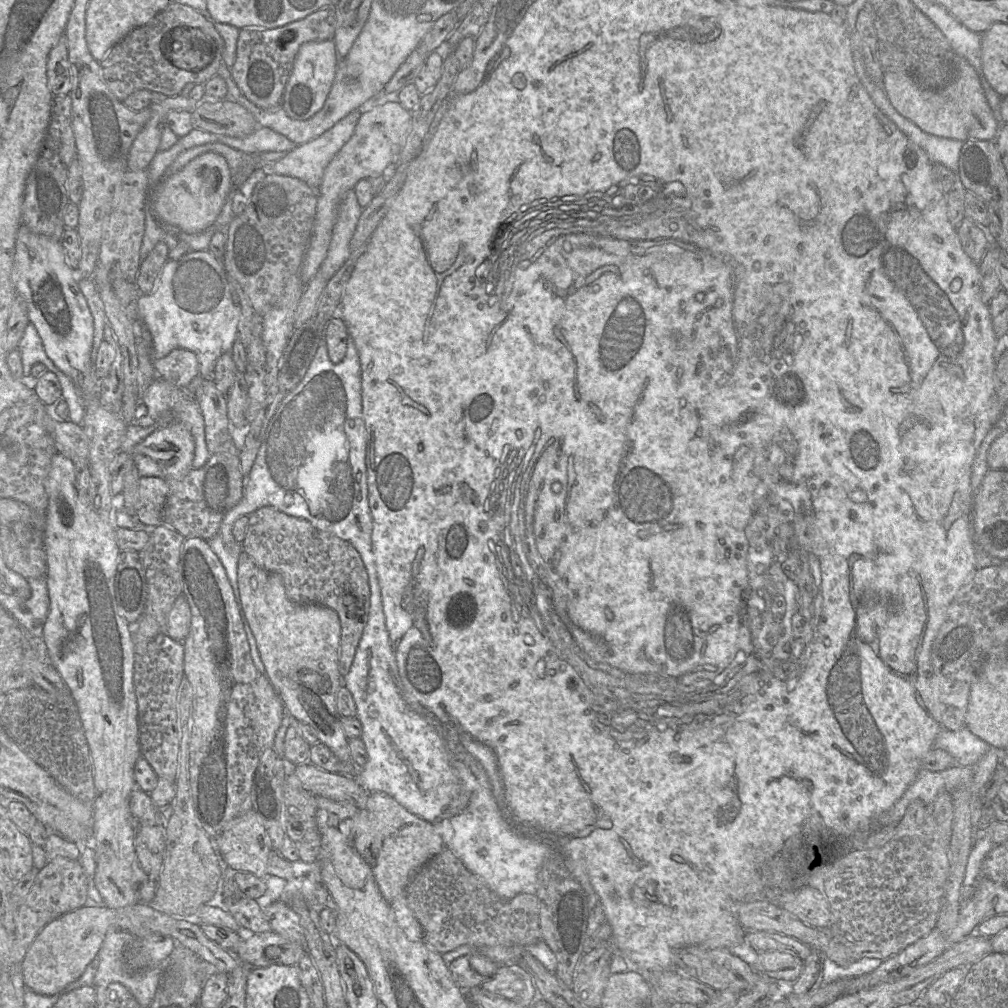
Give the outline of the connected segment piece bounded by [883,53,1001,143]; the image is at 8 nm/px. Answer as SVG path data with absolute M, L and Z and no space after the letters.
M954 53L953 78L942 89L922 87L904 72L884 72L883 88L895 110L927 134L960 140L994 141L1001 124L995 119L975 69Z

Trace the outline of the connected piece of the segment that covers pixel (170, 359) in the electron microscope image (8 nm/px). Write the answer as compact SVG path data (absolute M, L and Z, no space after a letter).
M183 348L174 349L167 356L155 359L154 368L157 377L180 388L187 388L200 373L195 353Z

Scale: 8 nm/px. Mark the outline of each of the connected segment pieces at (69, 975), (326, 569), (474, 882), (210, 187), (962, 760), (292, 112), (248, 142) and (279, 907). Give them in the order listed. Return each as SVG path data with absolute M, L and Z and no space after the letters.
M136 903L120 909L106 906L86 906L71 911L46 925L30 946L21 964L26 989L41 995L55 995L77 980L97 956L110 929L128 931L136 938L153 934L169 936L210 963L218 972L230 974L238 965L238 959L227 950L209 940L199 924L166 915L149 904Z
M270 506L262 507L248 516L248 529L242 542L244 552L264 570L279 574L287 596L295 603L318 604L337 613L341 625L339 668L343 678L351 669L370 611L368 573L359 553L347 541L315 528L305 519L289 516Z
M448 848L428 860L413 875L406 888L406 900L423 928L423 941L439 954L462 945L525 947L542 940L536 894L518 894L512 899L499 897Z
M209 152L191 160L169 179L161 177L157 185L149 189L147 202L151 203L158 224L164 221L185 233L197 234L215 222L232 190L232 174L226 159L218 153Z
M965 727L957 731L940 730L933 748L948 752L957 765L973 766L988 752L990 746Z
M334 40L310 41L300 46L282 100L282 107L290 118L307 120L323 107L334 82L339 59Z
M259 126L252 134L243 138L235 138L224 135L217 136L220 143L246 154L260 154L273 151L289 152L297 146L287 137L264 126Z
M275 901L263 907L262 911L271 931L306 947L306 939L303 928L300 925L299 916L289 905L281 901Z

